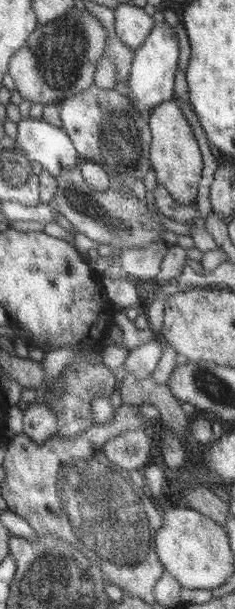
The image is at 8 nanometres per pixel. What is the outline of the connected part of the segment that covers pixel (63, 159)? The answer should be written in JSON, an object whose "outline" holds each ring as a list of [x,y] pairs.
{"outline":[[[35,114],[17,122],[16,150],[31,163],[39,163],[52,175],[78,167],[79,150],[65,129],[44,121]]]}

